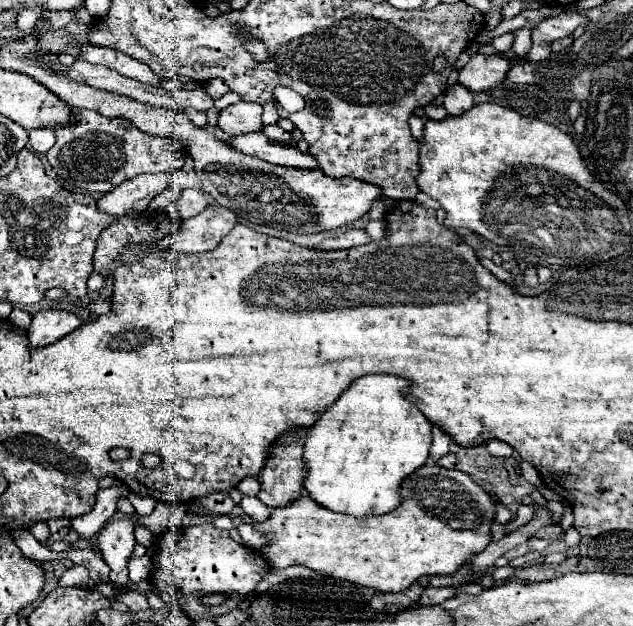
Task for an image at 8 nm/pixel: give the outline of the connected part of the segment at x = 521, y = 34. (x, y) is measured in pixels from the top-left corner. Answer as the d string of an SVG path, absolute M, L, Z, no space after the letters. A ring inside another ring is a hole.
M517 29L512 33L514 34L513 50L517 56L523 58L529 52L532 45L531 29Z

